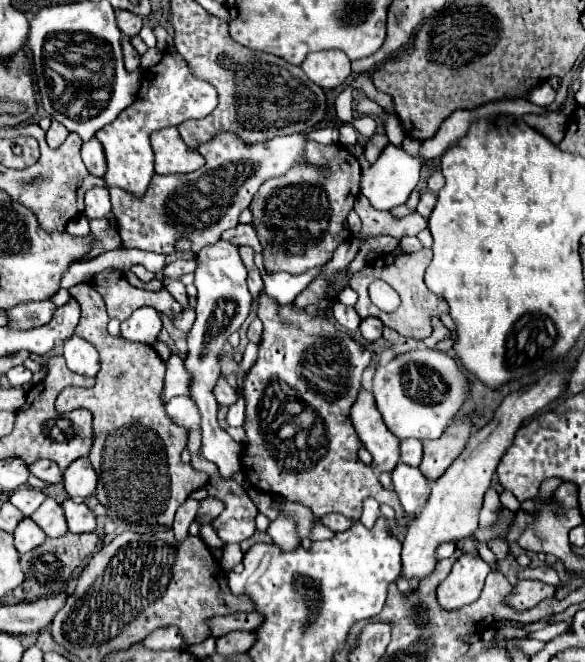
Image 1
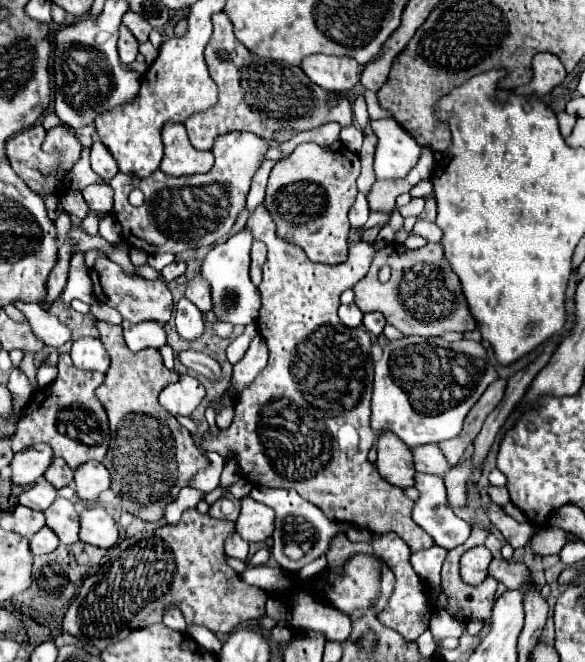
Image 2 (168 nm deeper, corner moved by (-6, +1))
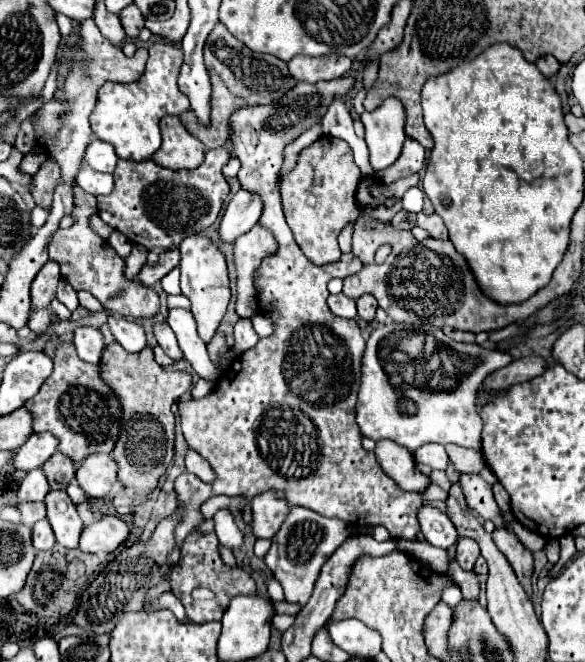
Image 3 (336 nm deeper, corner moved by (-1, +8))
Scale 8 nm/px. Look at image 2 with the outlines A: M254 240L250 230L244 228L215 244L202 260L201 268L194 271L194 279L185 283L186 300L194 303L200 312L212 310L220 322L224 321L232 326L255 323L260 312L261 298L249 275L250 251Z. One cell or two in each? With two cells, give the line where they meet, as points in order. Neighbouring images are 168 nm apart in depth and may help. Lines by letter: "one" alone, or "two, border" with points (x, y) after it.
A: two, border (201, 268), (200, 273), (210, 288), (211, 309)

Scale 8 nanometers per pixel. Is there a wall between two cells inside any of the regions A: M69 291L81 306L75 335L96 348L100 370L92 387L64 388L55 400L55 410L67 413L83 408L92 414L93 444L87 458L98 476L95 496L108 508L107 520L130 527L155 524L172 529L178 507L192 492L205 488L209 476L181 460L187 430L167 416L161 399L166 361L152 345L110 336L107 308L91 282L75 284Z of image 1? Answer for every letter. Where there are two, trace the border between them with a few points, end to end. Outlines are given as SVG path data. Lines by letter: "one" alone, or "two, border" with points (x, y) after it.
A: one

